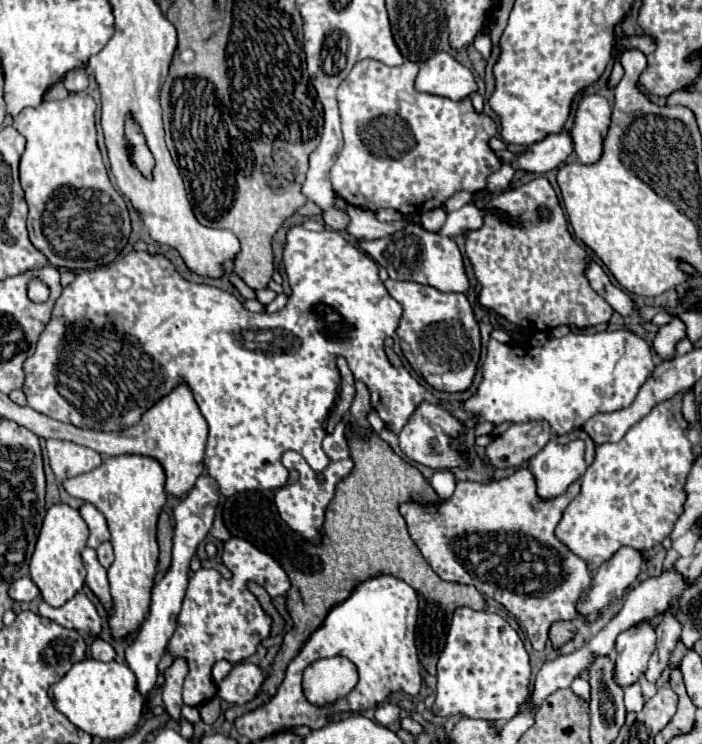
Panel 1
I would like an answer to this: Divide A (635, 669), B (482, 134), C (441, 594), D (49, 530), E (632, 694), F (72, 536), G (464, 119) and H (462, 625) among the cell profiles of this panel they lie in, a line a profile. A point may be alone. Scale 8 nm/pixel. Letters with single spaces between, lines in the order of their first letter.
A
B G
C
D F
E
H

